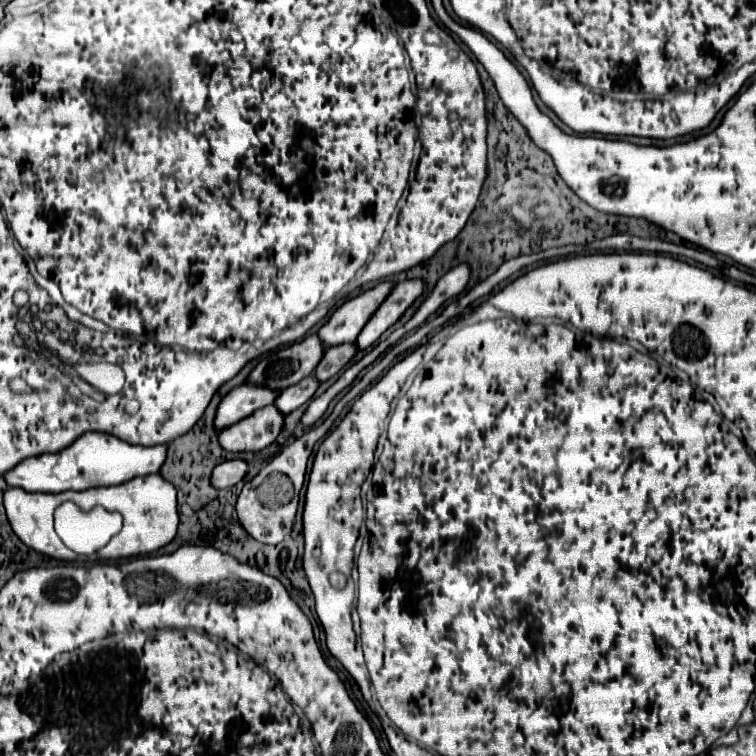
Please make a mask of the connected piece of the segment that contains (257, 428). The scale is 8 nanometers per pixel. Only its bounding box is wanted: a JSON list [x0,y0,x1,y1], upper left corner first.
[219,406,285,452]

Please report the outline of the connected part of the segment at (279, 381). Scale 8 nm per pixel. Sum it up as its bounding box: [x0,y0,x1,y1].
[251,334,325,390]

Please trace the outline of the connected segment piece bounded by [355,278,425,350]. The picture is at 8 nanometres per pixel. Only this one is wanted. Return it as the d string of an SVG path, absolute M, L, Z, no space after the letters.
M415 278L415 280L405 280L401 284L395 286L395 290L389 294L389 298L385 300L385 304L381 304L381 310L377 310L373 314L373 318L369 320L369 324L363 328L361 336L357 338L357 346L361 350L369 348L373 342L379 340L379 336L391 328L401 316L403 312L423 294L425 290L425 282Z

